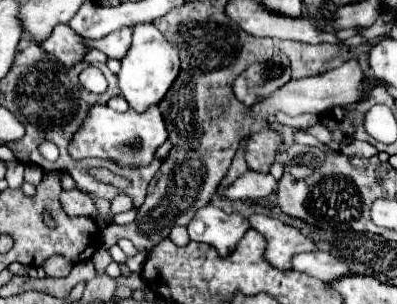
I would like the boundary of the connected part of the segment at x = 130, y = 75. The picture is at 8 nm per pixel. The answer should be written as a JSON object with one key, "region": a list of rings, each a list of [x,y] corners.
{"region":[[[142,23],[134,27],[132,45],[122,59],[122,69],[118,73],[118,83],[122,89],[122,97],[130,103],[130,107],[138,113],[144,113],[150,105],[158,105],[162,97],[168,93],[170,83],[176,81],[180,69],[178,49],[166,41],[166,37],[154,27],[154,23]]]}

